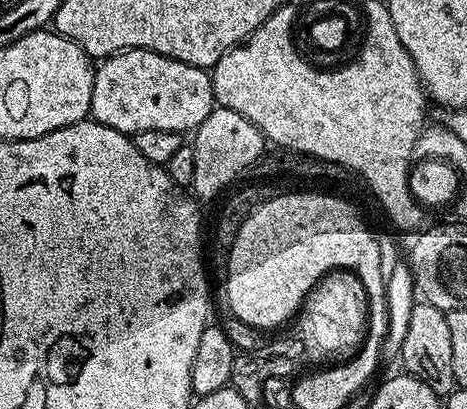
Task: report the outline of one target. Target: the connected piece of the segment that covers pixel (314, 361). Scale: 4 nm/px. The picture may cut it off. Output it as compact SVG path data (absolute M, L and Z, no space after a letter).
M332 270L307 294L296 320L295 327L288 325L279 332L281 334L272 335L271 340L266 339L252 350L236 353L236 360L257 362L261 372L259 384L263 388L273 379L296 377L301 372L298 370L307 366L311 367L305 369L342 364L359 353L370 323L370 306L364 284L350 270Z

